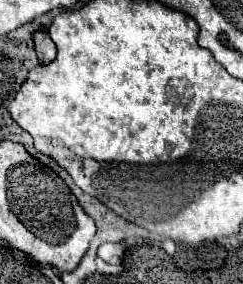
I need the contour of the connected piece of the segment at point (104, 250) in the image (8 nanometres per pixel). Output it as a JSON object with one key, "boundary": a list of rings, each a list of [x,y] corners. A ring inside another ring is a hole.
{"boundary":[[[102,243],[98,247],[98,257],[106,263],[120,263],[124,255],[124,249],[120,243]]]}

